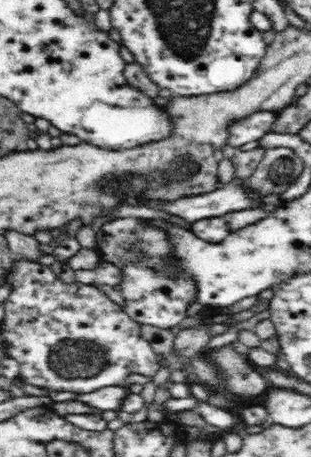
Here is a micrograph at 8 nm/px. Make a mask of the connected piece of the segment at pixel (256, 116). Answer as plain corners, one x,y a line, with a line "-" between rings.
258,110
256,113
249,114
245,118
232,122
228,129
227,143
240,147
250,141
256,141
260,139
268,129
270,125
277,119
277,114
270,110

